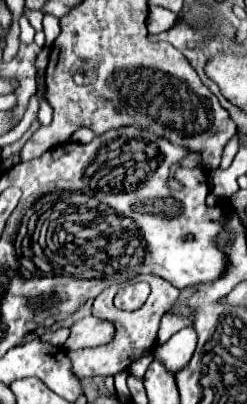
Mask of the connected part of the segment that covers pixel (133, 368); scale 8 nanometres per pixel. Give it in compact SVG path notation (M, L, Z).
M148 352L148 354L144 354L140 360L136 360L134 364L130 364L130 368L128 368L128 374L132 374L132 376L136 376L136 378L142 378L144 376L144 372L148 370L148 364L154 360L154 356L152 356L152 352Z

